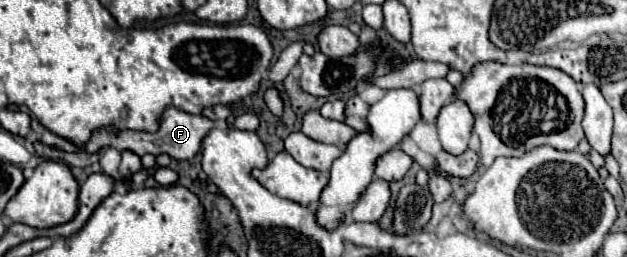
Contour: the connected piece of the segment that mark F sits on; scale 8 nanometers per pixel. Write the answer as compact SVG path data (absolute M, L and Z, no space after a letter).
M171 106L171 108L167 108L163 112L161 122L159 122L159 130L153 132L153 134L149 134L149 132L135 132L135 130L121 130L119 134L111 134L107 130L97 130L93 134L93 138L89 140L89 144L83 146L83 150L97 152L103 146L113 146L113 148L117 148L121 152L123 150L133 150L139 156L143 156L143 154L149 152L149 154L155 154L155 156L169 154L175 160L189 160L189 158L193 158L199 152L201 140L203 140L203 136L211 128L213 128L213 122L209 118L205 118L205 116L193 116L193 114L187 114L187 112L177 110L177 108Z

